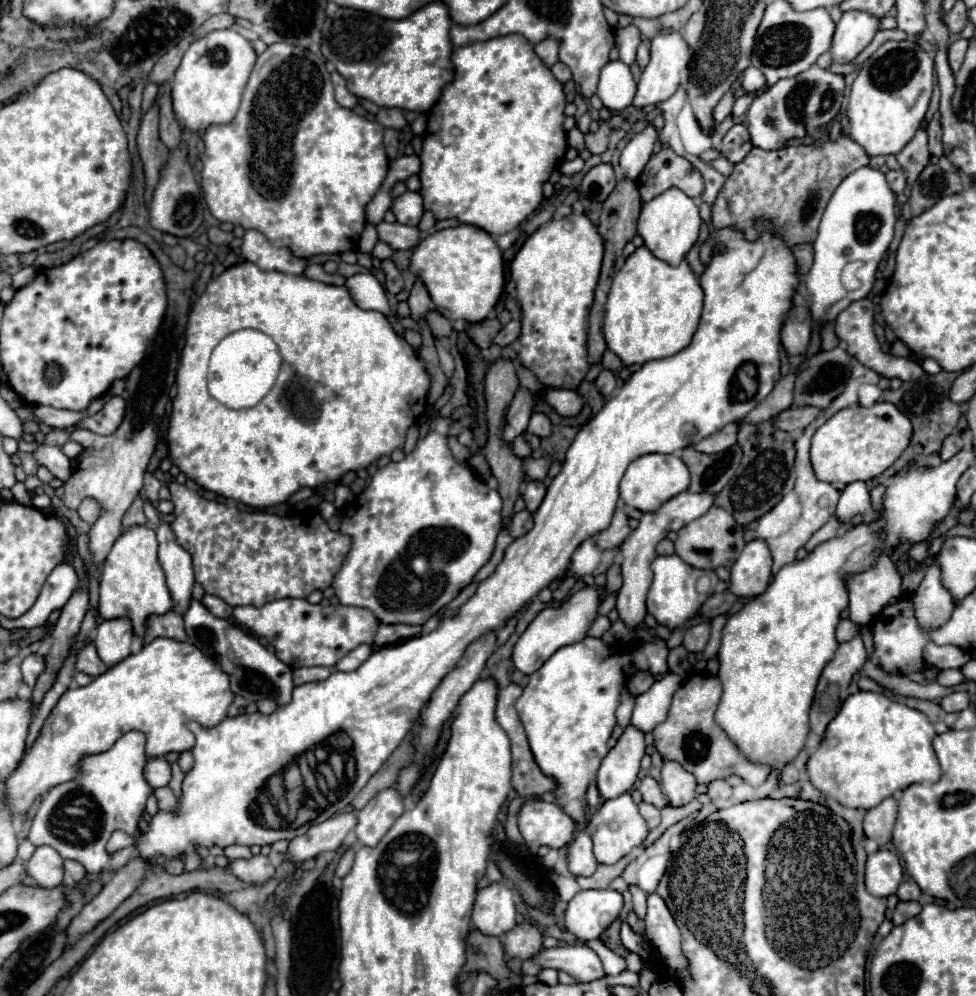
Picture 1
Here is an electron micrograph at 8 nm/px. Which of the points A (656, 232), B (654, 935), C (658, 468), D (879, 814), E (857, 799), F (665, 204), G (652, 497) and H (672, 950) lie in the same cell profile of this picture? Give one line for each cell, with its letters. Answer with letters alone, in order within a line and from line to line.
A F
B H
C G
D
E

